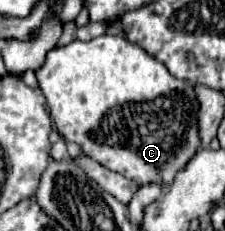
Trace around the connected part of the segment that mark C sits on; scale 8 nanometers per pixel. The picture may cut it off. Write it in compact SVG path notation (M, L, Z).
M103 34L87 42L73 40L63 48L53 48L35 74L59 134L67 142L75 142L83 154L91 156L105 168L135 180L139 186L171 186L177 172L183 170L201 148L201 138L197 134L199 106L195 86L187 80L173 78L163 62L155 60L141 46L123 36Z

